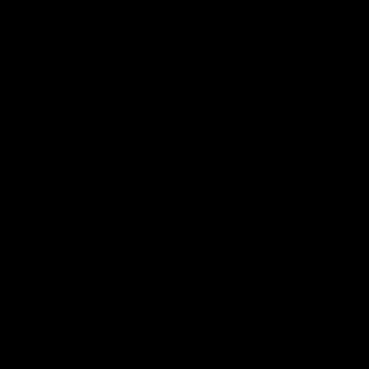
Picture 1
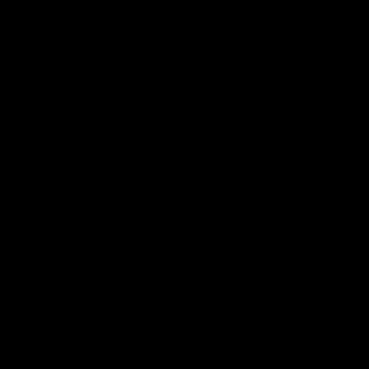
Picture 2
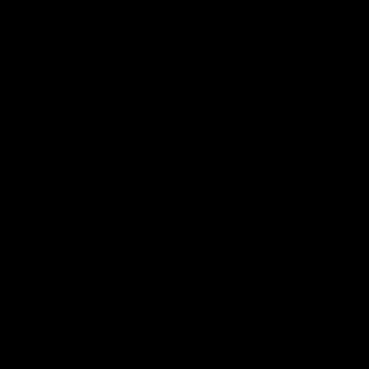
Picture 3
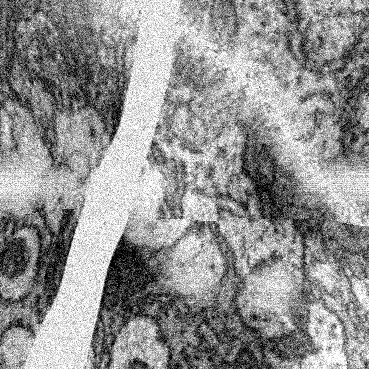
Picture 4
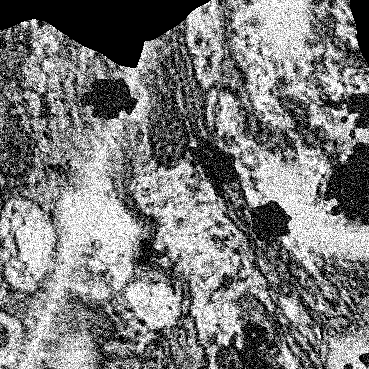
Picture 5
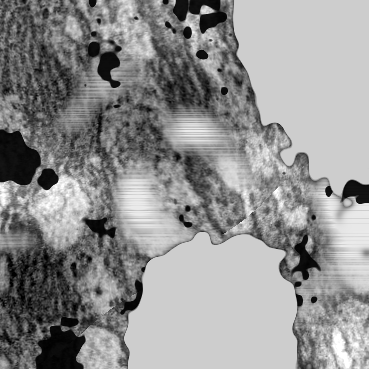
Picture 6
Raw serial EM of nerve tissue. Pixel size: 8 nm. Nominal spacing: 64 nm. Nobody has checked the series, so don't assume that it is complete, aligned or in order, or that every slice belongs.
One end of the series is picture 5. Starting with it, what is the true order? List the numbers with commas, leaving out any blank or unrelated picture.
5, 4, 6

